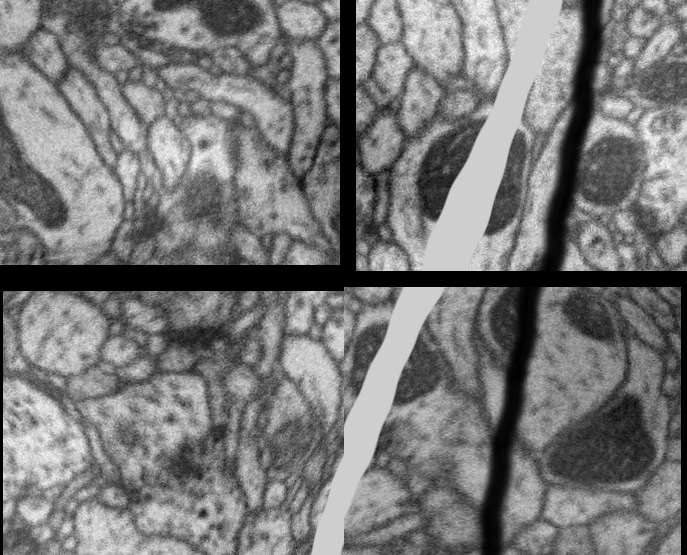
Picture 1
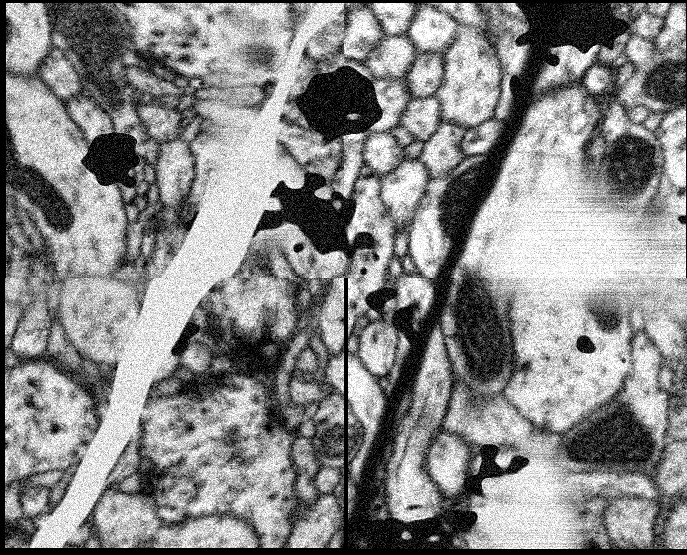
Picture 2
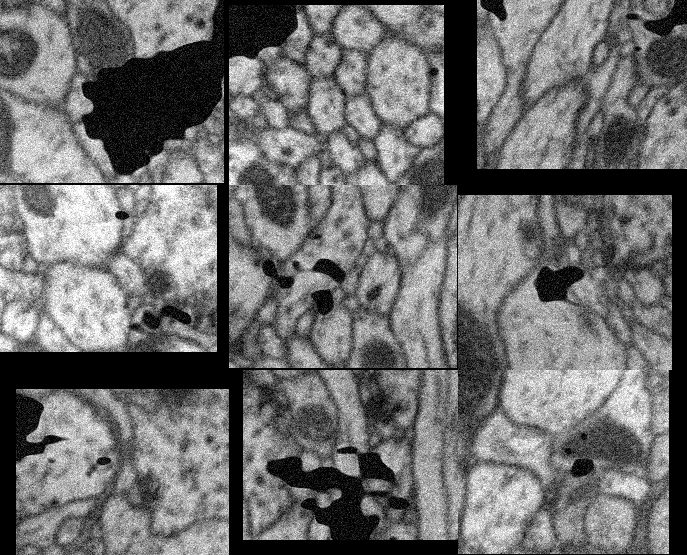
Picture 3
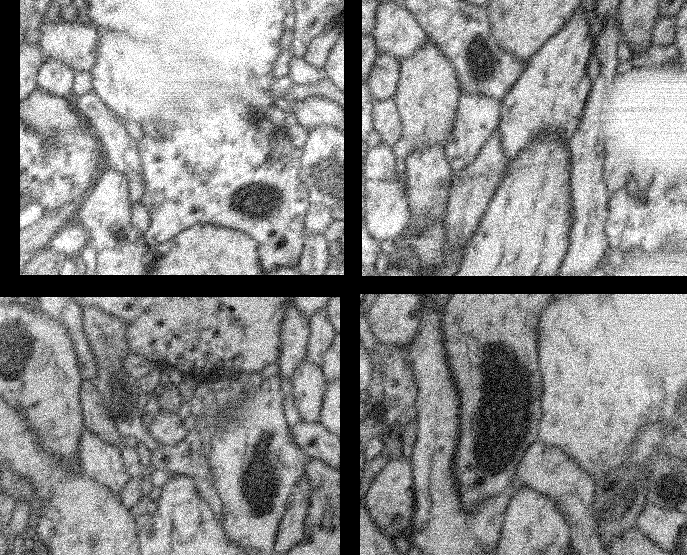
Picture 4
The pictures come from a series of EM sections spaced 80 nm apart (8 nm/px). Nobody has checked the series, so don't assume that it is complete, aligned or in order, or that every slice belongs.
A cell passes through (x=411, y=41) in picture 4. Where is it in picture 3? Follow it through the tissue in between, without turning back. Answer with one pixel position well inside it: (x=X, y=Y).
(x=357, y=30)

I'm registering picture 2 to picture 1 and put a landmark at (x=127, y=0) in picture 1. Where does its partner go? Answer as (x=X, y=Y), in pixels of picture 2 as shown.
(x=144, y=22)

